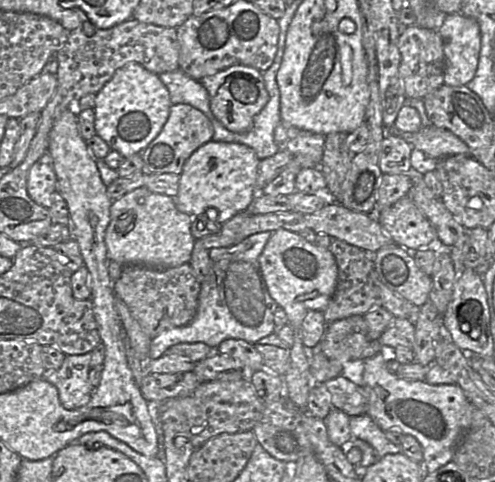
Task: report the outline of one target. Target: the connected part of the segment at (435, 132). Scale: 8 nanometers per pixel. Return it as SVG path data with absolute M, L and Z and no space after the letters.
M430 125L412 133L402 132L395 126L388 129L388 135L403 138L413 148L421 150L425 155L437 161L455 154L470 156L466 143L444 128Z

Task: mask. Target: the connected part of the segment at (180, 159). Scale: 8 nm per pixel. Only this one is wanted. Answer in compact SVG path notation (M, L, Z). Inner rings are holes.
M172 104L163 128L141 153L142 170L148 174L173 173L180 175L185 161L199 147L212 141L213 133L210 120L201 111L188 104Z

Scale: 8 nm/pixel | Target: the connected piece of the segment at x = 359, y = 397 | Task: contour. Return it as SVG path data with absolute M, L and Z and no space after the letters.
M341 375L327 380L323 385L329 392L332 408L350 417L367 413L369 395L363 386L357 386Z

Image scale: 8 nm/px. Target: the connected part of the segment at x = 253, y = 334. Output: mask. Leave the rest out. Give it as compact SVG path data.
M258 232L230 247L209 250L209 272L201 283L194 319L187 325L164 330L151 339L150 359L160 358L168 348L179 343L199 342L217 348L226 339L240 339L256 344L275 333L273 313L278 305L268 292L258 260L271 234Z

